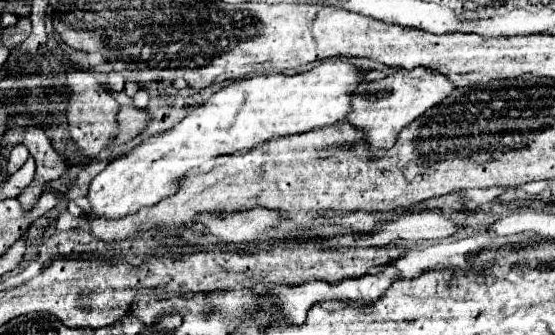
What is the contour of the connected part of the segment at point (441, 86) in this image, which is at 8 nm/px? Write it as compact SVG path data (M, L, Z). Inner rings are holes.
M419 67L413 71L399 71L381 77L369 75L367 83L361 83L353 91L351 111L341 123L361 129L365 133L365 143L371 149L391 149L403 127L423 115L429 107L441 103L447 95L451 95L453 89L453 83L449 83L445 75L437 75L435 71L425 71Z

